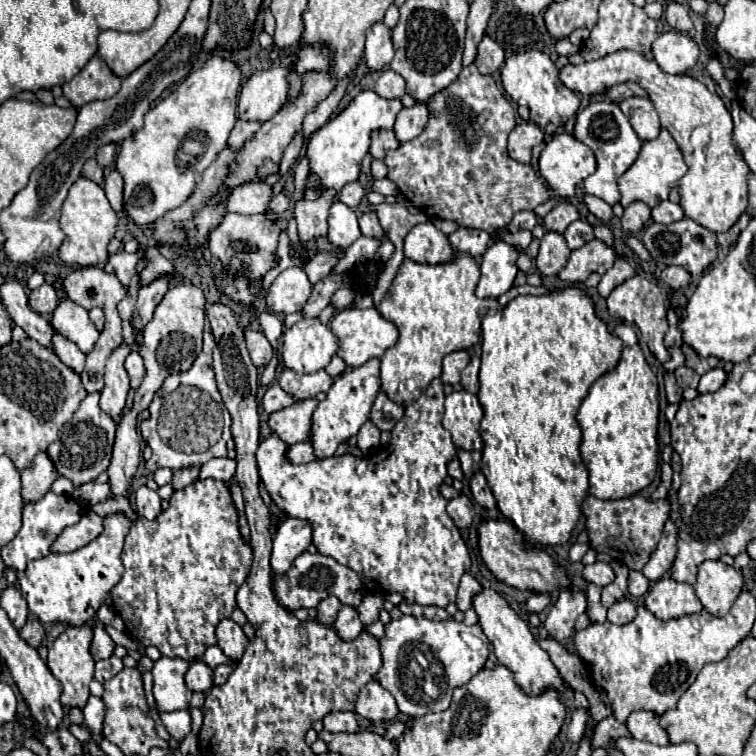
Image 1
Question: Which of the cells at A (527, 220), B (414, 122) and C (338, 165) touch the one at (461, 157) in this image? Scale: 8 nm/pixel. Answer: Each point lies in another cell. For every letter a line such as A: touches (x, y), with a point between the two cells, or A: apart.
A: touches (514, 215)
B: touches (426, 121)
C: apart

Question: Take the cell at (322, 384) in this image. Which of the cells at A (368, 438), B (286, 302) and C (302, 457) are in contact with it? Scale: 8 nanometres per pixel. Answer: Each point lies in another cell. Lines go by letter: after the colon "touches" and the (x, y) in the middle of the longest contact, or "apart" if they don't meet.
A: apart
B: apart
C: apart

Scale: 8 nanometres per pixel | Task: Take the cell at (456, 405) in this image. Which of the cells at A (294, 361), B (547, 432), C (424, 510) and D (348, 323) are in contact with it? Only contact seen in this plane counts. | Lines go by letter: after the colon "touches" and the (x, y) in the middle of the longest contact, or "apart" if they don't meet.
A: apart
B: touches (480, 421)
C: touches (443, 425)
D: apart

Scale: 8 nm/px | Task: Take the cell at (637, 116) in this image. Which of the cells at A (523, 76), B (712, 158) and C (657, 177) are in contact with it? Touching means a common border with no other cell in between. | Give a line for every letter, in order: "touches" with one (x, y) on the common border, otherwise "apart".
A: apart
B: touches (655, 109)
C: touches (655, 138)

